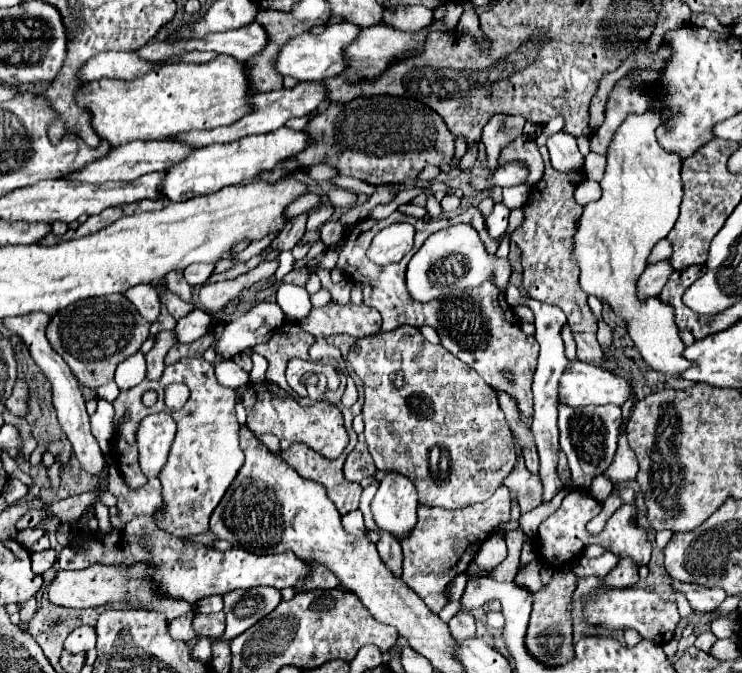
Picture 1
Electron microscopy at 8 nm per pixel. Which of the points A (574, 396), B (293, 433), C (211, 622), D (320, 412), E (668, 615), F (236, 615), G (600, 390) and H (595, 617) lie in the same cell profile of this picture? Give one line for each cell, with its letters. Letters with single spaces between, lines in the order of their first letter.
A G
B D
C
E H
F

